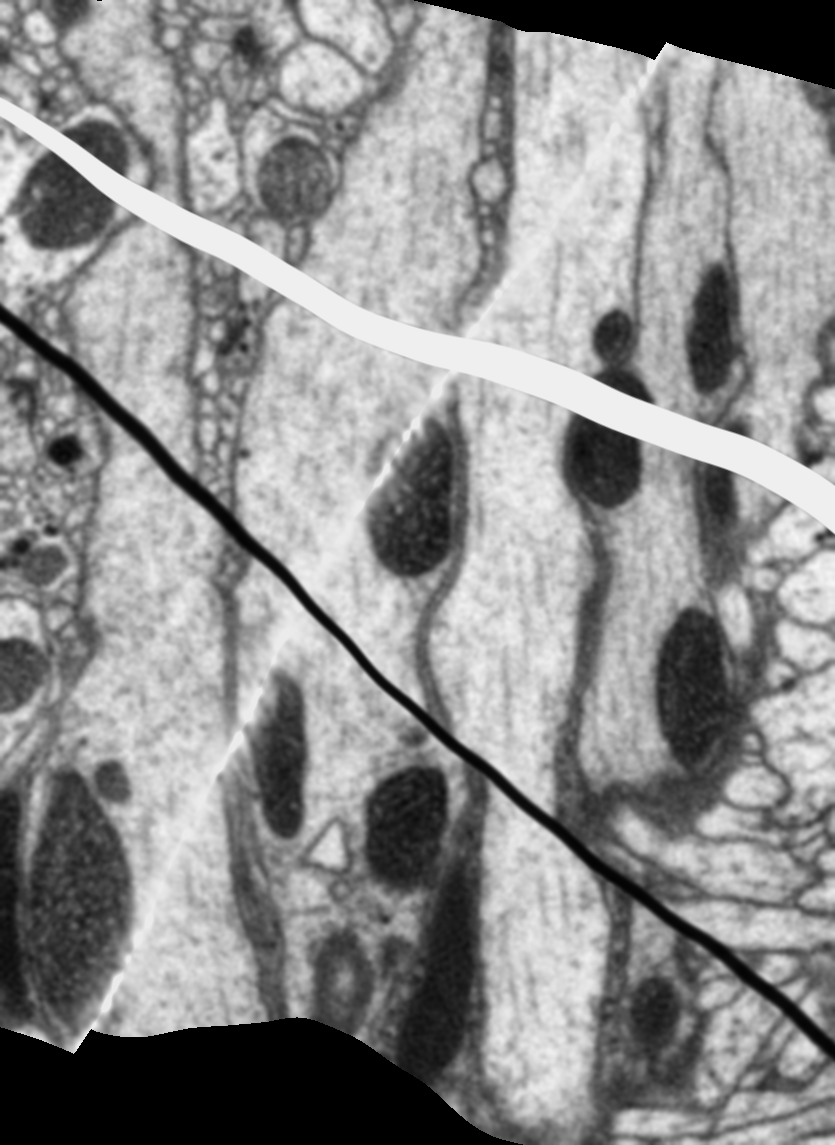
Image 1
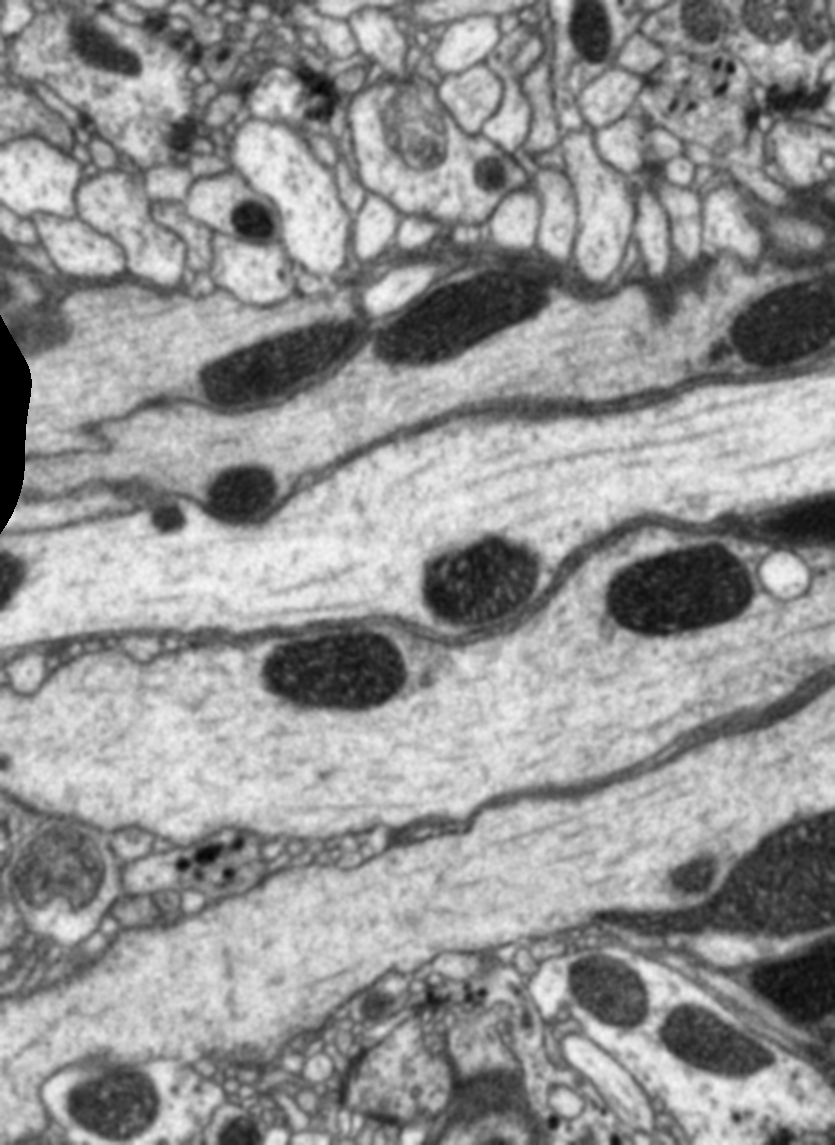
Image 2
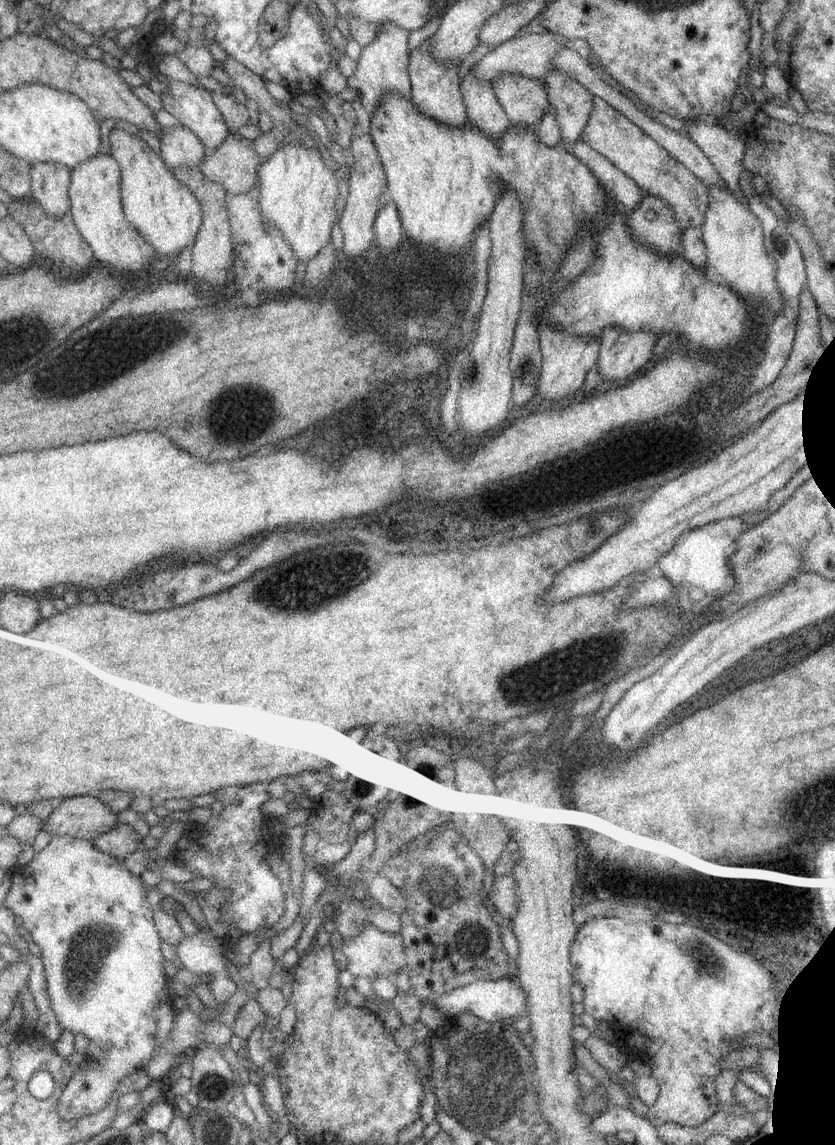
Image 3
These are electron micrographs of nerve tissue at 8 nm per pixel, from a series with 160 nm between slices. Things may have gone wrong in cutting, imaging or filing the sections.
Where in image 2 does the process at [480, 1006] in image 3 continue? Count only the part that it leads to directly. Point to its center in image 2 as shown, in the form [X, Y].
[621, 1093]

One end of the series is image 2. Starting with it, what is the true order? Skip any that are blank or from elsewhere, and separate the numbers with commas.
2, 1, 3

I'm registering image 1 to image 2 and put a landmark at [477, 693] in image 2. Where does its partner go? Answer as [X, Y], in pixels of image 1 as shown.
[364, 637]

